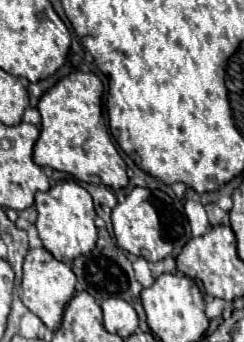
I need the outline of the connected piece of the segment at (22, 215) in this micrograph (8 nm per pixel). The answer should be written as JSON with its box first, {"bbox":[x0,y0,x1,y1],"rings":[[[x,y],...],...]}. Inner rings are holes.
{"bbox":[16,207,36,229],"rings":[[[28,207],[18,213],[16,225],[18,225],[18,229],[28,229],[34,221],[36,221],[36,207]]]}

